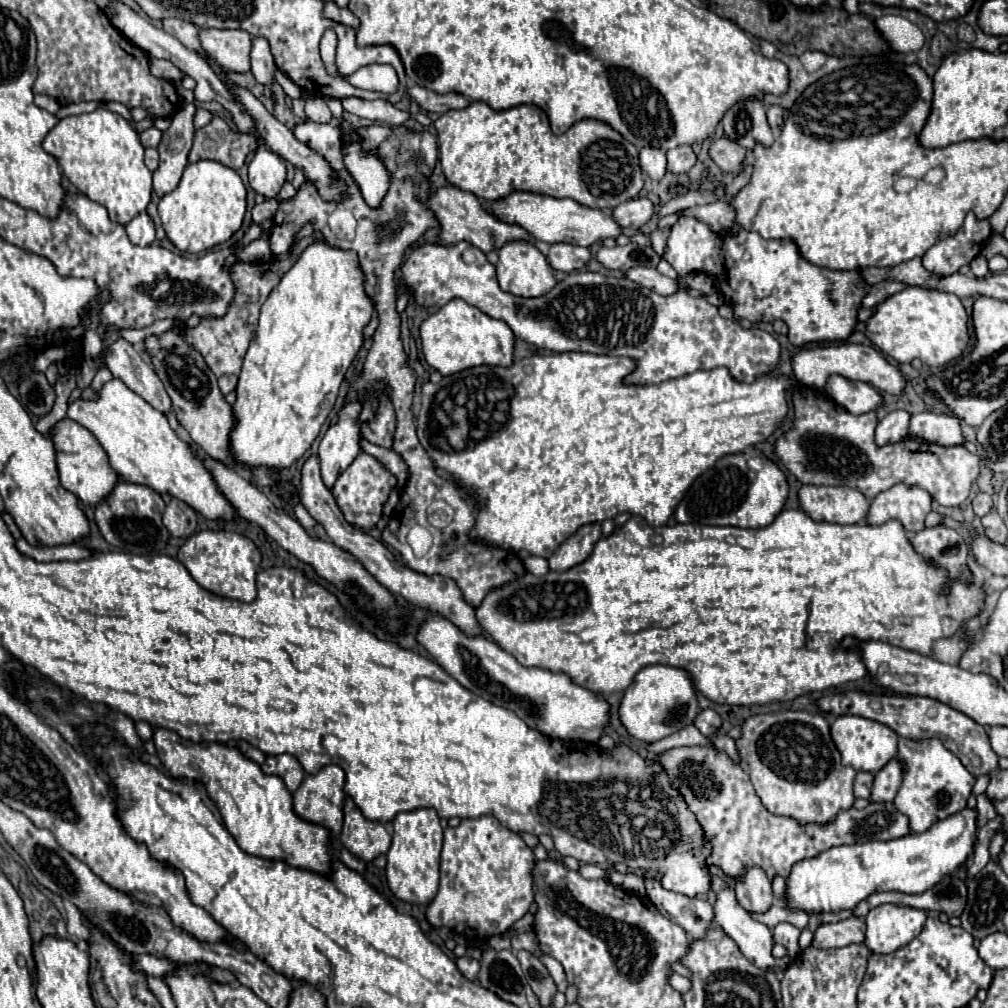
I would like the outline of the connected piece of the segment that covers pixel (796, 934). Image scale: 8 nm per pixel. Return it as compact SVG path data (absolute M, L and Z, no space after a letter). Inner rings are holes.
M782 922L778 924L774 930L774 942L782 944L786 950L788 950L788 956L794 958L798 952L800 952L800 946L798 946L798 938L800 938L800 928L796 928L794 924L788 924L788 922Z

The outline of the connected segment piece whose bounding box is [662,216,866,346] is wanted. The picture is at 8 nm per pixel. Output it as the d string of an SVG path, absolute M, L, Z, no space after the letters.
M678 218L678 222L670 228L670 236L666 240L666 248L662 258L674 266L680 276L688 272L706 272L716 278L716 286L726 298L726 302L734 308L734 318L746 318L750 322L774 322L784 320L788 326L788 336L794 346L804 346L808 342L824 342L824 340L846 340L856 324L856 312L860 308L860 300L866 294L866 288L858 284L858 272L834 272L828 268L818 268L802 256L798 256L798 248L794 248L792 240L764 240L756 232L738 230L732 236L722 238L718 244L718 234L714 234L704 222L696 218Z

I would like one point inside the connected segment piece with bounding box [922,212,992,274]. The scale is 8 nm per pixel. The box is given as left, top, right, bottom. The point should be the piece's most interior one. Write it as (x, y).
(946, 257)

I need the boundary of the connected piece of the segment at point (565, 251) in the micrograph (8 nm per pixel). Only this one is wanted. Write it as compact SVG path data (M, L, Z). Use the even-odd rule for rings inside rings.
M552 244L548 250L548 262L554 270L560 272L574 272L588 264L590 250L574 244Z

